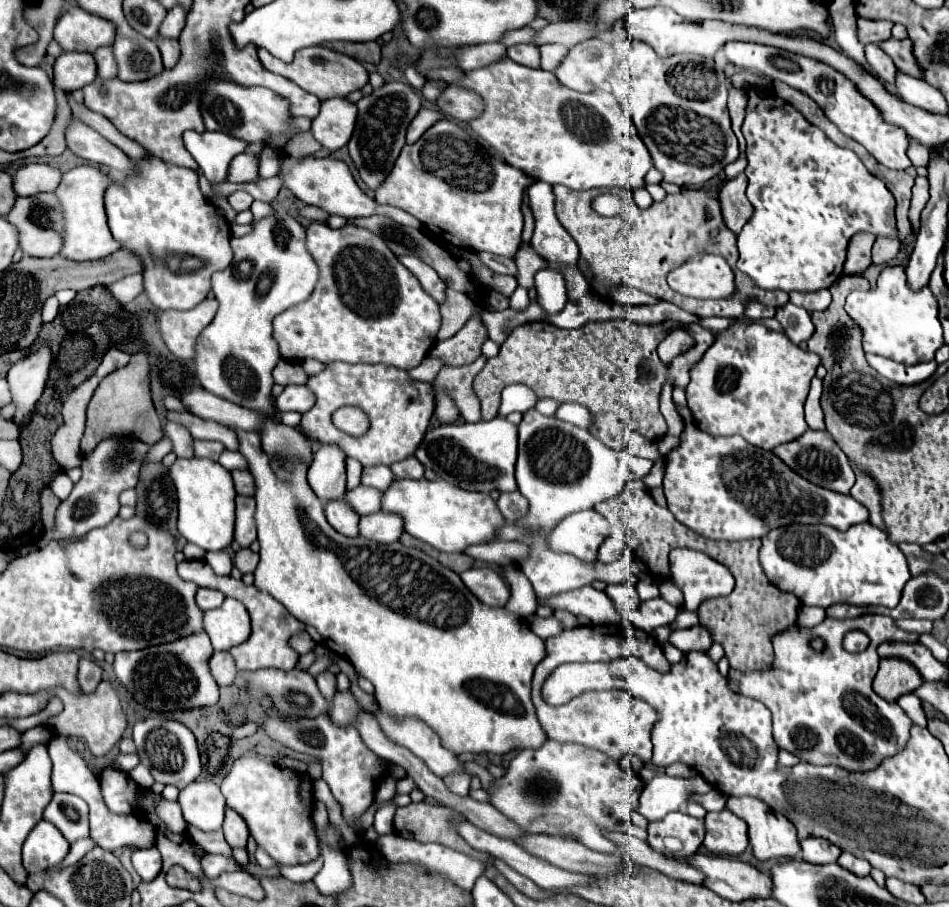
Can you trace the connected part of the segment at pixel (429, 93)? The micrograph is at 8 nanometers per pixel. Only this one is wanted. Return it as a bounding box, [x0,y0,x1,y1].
[421,81,449,101]

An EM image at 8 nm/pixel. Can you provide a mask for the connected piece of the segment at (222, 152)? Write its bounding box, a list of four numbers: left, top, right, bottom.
[183,131,247,183]

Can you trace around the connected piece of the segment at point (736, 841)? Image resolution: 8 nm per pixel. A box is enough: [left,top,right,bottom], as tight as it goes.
[703,809,749,855]

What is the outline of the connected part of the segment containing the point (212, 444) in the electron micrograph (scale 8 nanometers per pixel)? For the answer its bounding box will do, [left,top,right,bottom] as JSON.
[195,441,225,461]

